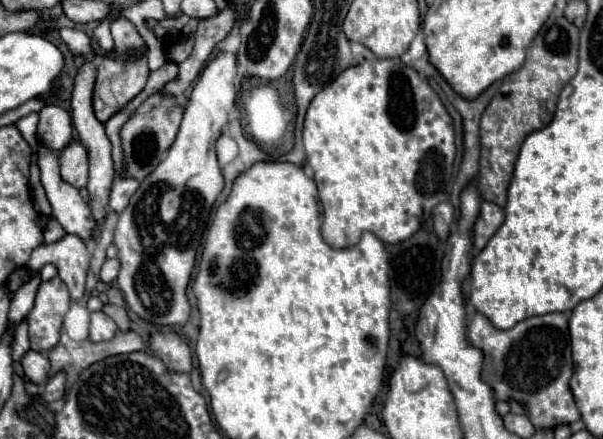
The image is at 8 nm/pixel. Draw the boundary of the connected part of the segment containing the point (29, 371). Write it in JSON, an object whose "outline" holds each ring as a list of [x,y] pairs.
{"outline":[[[29,349],[23,359],[21,359],[21,367],[23,367],[23,373],[35,383],[35,385],[41,385],[47,381],[47,375],[49,375],[49,359],[39,353],[39,351],[33,351]]]}

